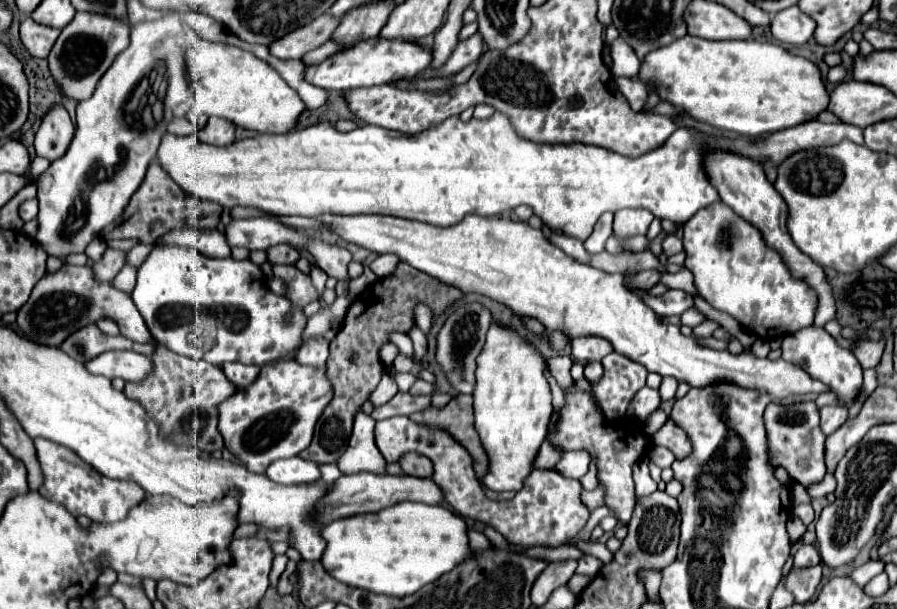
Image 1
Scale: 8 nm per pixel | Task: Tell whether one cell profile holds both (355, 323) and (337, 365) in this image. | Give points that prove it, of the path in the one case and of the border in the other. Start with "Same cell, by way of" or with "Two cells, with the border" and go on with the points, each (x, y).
Same cell, by way of (347, 343)

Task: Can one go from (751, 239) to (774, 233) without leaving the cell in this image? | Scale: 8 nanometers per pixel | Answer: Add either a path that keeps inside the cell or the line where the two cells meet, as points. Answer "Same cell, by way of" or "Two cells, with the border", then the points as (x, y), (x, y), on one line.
Two cells, with the border (729, 207), (760, 231), (766, 245), (769, 248), (775, 249), (780, 254), (782, 261), (790, 270)

